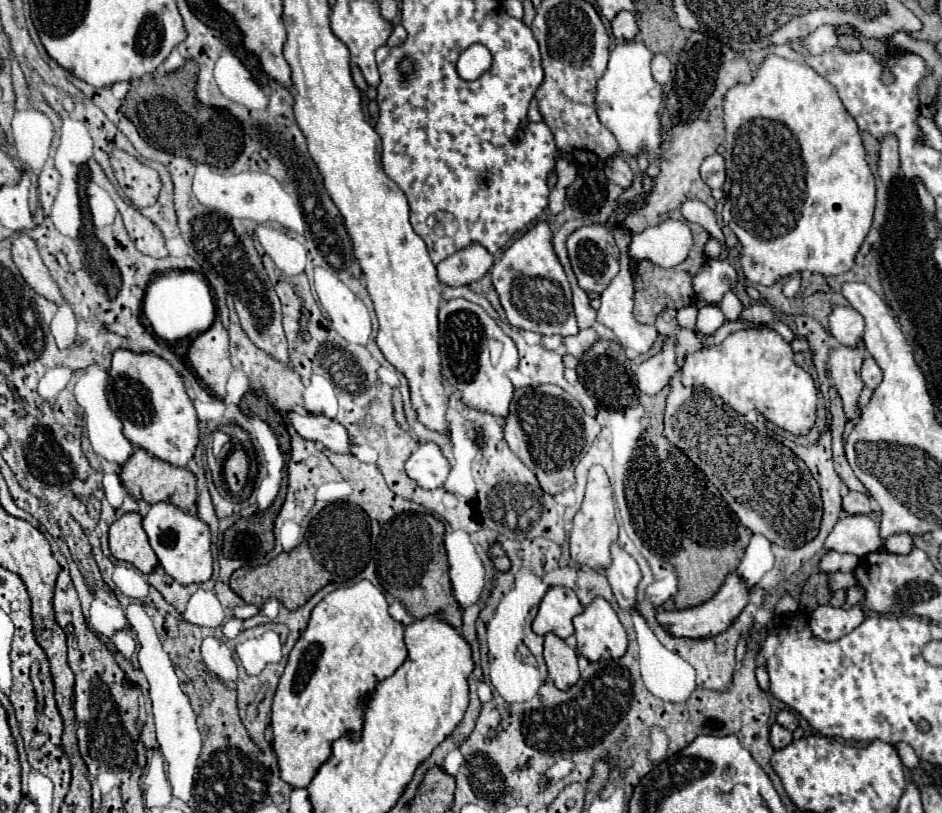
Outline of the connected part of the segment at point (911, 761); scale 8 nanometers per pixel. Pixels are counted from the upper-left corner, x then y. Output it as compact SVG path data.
M899 742L895 748L899 750L901 762L903 762L903 766L905 766L907 770L917 770L917 768L919 768L919 758L917 758L917 754L913 752L913 748L909 748L905 742Z

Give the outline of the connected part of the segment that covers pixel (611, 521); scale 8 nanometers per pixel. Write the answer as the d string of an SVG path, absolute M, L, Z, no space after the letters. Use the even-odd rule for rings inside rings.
M593 466L589 470L583 504L573 518L573 528L571 528L571 538L569 538L571 558L589 568L605 568L611 564L609 546L615 540L617 540L617 520L615 520L615 510L613 510L611 484L603 466Z

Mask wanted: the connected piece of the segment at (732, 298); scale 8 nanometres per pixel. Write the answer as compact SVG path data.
M729 290L729 292L725 292L725 296L723 296L723 300L721 300L721 306L719 306L721 310L723 310L723 314L725 314L725 318L727 320L737 320L739 318L739 314L741 314L741 308L743 308L743 304L737 300L737 296Z

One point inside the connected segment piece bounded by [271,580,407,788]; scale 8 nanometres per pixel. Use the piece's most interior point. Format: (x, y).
(351, 643)

